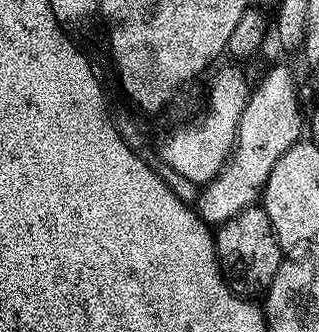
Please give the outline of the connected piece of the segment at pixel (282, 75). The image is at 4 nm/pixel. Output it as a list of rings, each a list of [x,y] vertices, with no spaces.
[[[276,64],[261,78],[260,85],[251,89],[231,156],[214,179],[203,185],[194,204],[196,215],[209,226],[219,226],[242,210],[253,207],[261,199],[270,170],[274,170],[274,162],[278,162],[278,158],[282,158],[301,136],[296,72],[288,64]]]

